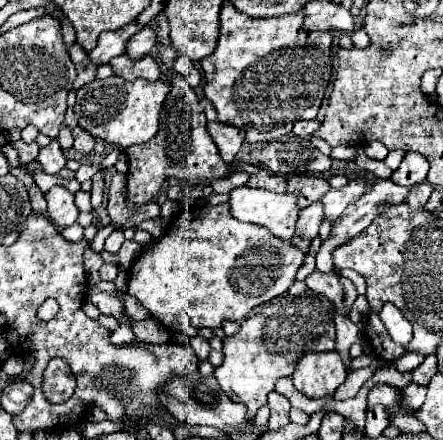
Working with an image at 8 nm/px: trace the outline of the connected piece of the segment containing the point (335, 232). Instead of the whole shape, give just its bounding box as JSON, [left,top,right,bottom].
[317,182,407,272]

